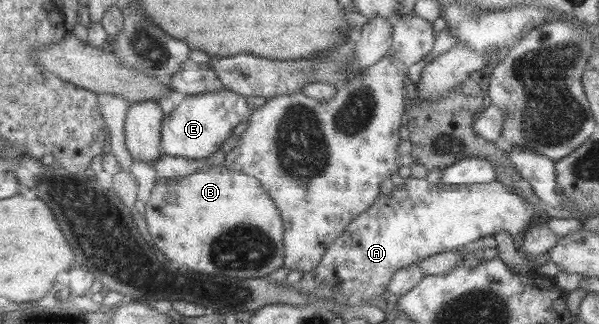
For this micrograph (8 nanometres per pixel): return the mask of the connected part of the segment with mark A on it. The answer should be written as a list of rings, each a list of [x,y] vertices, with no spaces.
[[[408,177],[402,185],[394,186],[389,195],[378,197],[370,209],[353,219],[345,231],[330,244],[329,251],[315,270],[314,281],[316,285],[330,285],[331,288],[340,290],[342,296],[348,296],[351,301],[380,302],[380,295],[388,288],[390,279],[398,269],[417,264],[440,252],[457,250],[466,243],[494,236],[500,231],[517,238],[534,223],[538,215],[510,186],[496,181],[446,188],[445,185],[432,185],[425,179]]]

